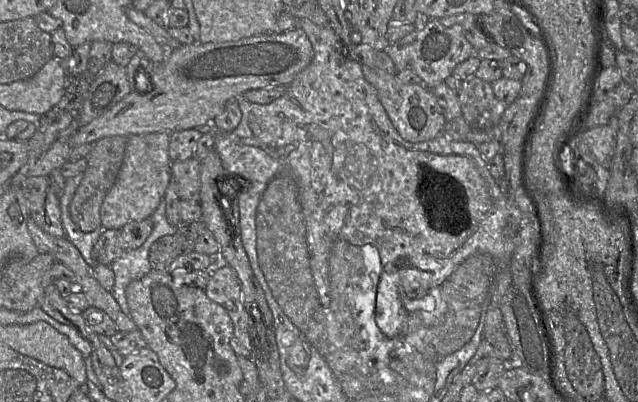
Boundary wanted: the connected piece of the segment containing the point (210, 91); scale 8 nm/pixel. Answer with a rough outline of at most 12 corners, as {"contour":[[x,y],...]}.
{"contour":[[298,27],[194,42],[80,126],[108,136],[206,128],[245,91],[288,86],[314,51]]}

